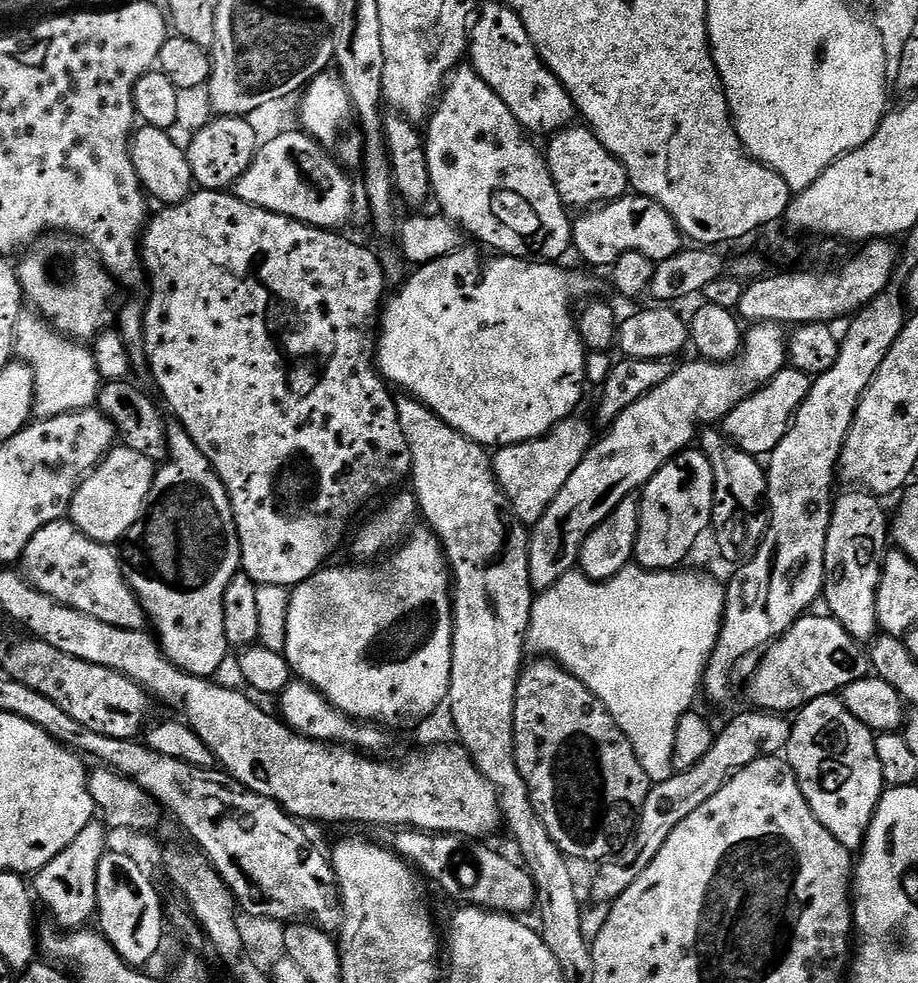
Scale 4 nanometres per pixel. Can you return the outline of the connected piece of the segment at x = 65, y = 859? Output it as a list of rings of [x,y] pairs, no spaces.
[[[93,822],[50,861],[41,872],[35,873],[36,888],[34,884],[34,896],[52,911],[55,927],[60,930],[75,930],[85,927],[88,919],[96,916],[96,895],[98,894],[98,862],[103,858],[104,853],[109,851],[109,833],[105,825],[100,822]]]

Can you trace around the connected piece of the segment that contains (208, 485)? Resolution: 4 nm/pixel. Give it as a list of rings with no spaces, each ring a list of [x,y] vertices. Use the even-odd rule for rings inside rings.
[[[178,422],[167,425],[168,459],[156,469],[148,507],[118,548],[120,566],[128,585],[144,606],[144,615],[160,648],[182,670],[195,676],[215,677],[230,653],[224,621],[226,586],[241,571],[240,539],[236,533],[234,510],[224,483],[210,466],[206,454],[194,446],[187,430]]]

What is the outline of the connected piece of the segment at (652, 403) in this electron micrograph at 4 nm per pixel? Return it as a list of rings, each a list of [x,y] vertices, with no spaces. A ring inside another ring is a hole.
[[[754,324],[744,332],[744,343],[740,345],[740,354],[734,360],[727,362],[713,362],[703,358],[692,358],[689,364],[684,364],[681,368],[675,367],[670,374],[670,378],[666,378],[666,382],[662,382],[654,390],[650,390],[642,398],[638,398],[638,402],[634,402],[626,410],[622,410],[622,414],[614,421],[611,428],[603,433],[604,437],[597,439],[591,450],[589,450],[582,458],[582,462],[578,466],[578,470],[574,470],[574,474],[570,474],[570,478],[566,478],[566,482],[562,486],[562,490],[558,490],[558,494],[554,498],[554,502],[550,502],[550,506],[546,510],[546,514],[542,514],[542,518],[536,524],[531,525],[530,539],[528,542],[528,561],[530,562],[530,578],[532,579],[533,589],[543,590],[554,586],[565,574],[573,571],[577,567],[580,551],[582,550],[582,542],[586,542],[586,538],[593,530],[599,526],[602,521],[607,518],[614,509],[620,505],[622,498],[639,493],[645,484],[650,482],[650,478],[654,478],[654,474],[658,474],[658,470],[662,470],[662,466],[666,466],[666,462],[670,462],[678,455],[679,452],[685,451],[689,447],[688,444],[697,439],[698,433],[702,426],[716,426],[728,417],[730,410],[734,410],[734,406],[738,406],[738,402],[742,402],[748,396],[752,395],[757,388],[768,384],[777,376],[788,364],[788,336],[785,329],[779,324]]]

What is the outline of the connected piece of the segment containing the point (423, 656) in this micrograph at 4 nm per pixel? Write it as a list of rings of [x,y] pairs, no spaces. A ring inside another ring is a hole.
[[[420,526],[395,551],[385,555],[379,562],[373,564],[368,562],[356,563],[358,564],[354,565],[353,568],[325,566],[320,571],[315,572],[308,580],[304,580],[291,589],[288,598],[284,657],[288,660],[288,665],[291,666],[293,673],[303,683],[310,684],[319,690],[335,708],[340,712],[345,712],[352,719],[378,724],[388,730],[393,730],[392,728],[412,728],[415,724],[422,723],[427,716],[434,715],[439,708],[441,711],[450,690],[450,670],[452,669],[452,577],[448,560],[444,557],[444,549],[440,547],[439,538],[427,527]]]

